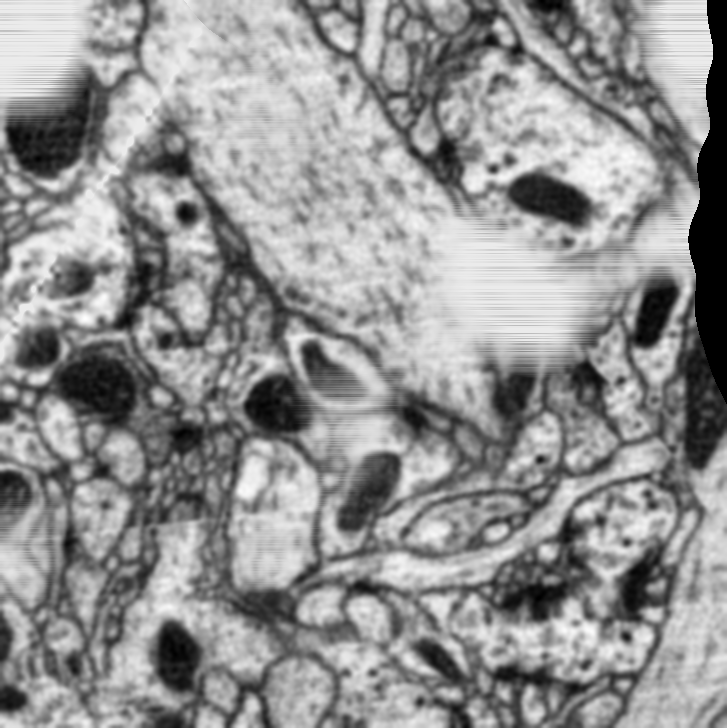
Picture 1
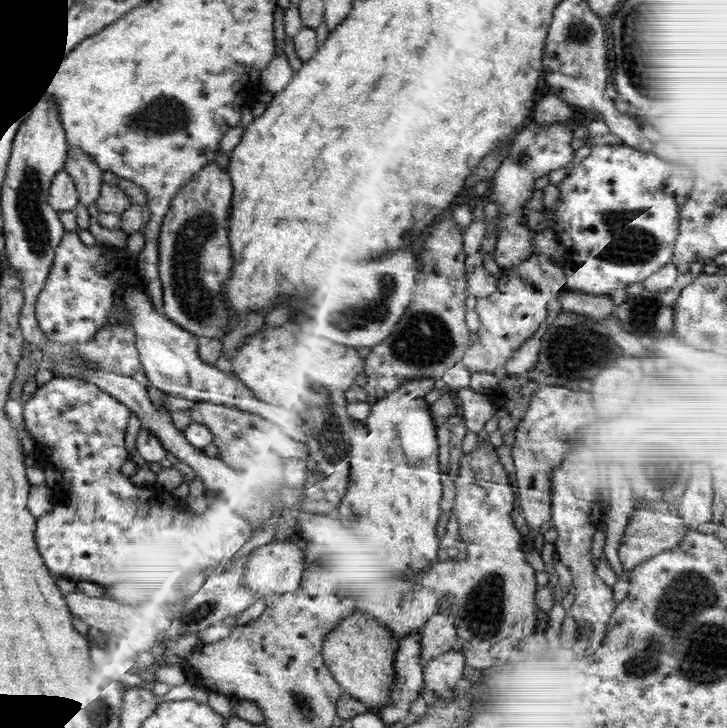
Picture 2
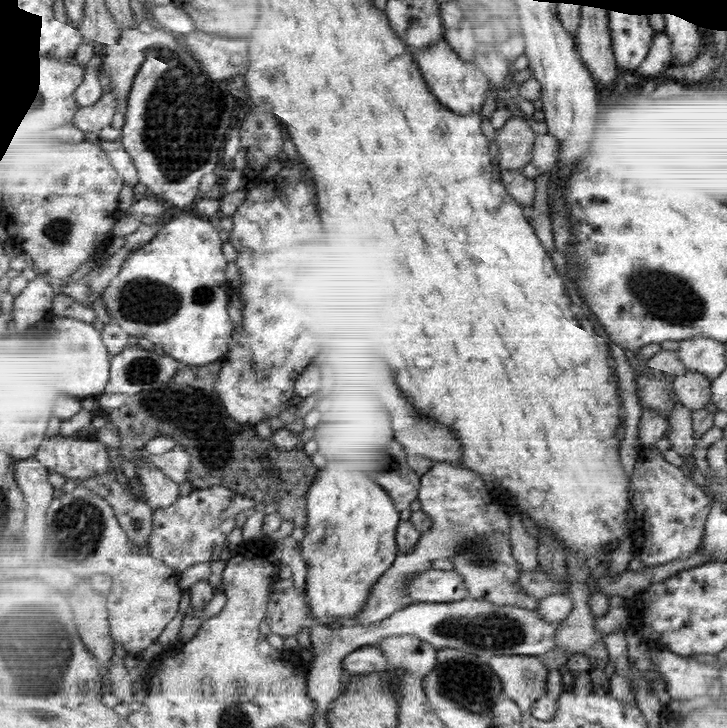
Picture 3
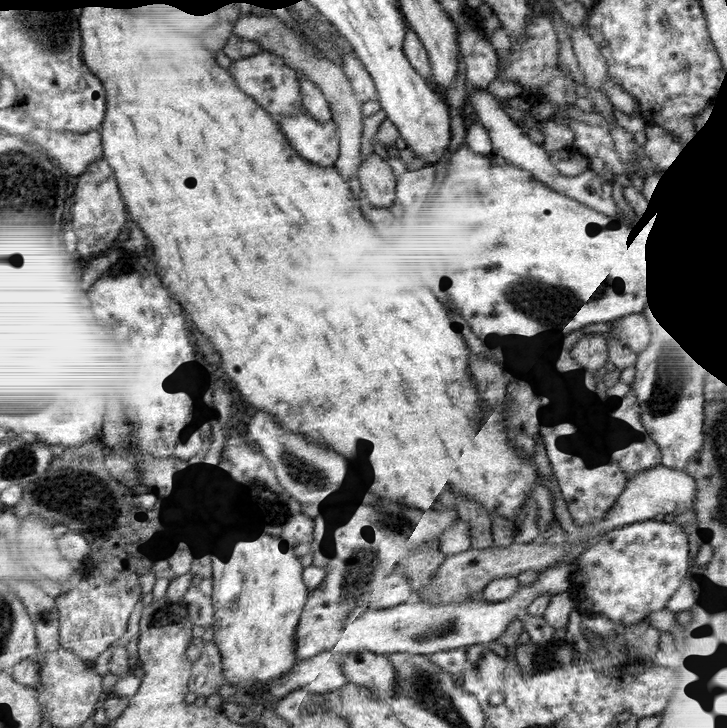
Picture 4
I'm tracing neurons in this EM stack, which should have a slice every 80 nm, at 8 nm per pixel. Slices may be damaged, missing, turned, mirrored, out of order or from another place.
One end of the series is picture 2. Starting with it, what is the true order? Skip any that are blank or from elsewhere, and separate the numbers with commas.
2, 1, 4, 3

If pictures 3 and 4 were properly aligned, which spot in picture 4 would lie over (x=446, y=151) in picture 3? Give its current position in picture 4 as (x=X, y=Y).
(x=315, y=205)

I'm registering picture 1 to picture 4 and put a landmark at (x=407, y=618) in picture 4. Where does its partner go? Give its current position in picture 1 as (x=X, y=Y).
(x=398, y=558)

